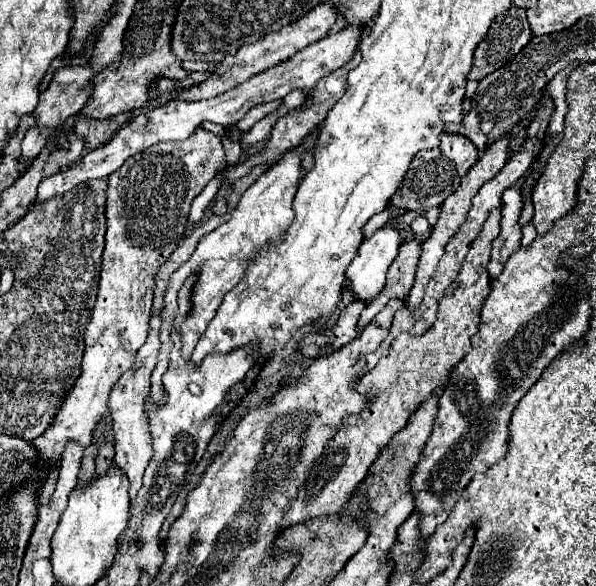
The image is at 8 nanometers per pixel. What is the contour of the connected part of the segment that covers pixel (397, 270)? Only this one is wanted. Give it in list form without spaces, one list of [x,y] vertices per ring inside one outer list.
[[[405,241],[399,247],[397,257],[393,259],[389,271],[387,271],[387,285],[373,301],[373,305],[367,305],[359,317],[359,329],[363,329],[387,303],[391,297],[407,297],[413,283],[415,283],[415,267],[421,257],[421,241]]]

